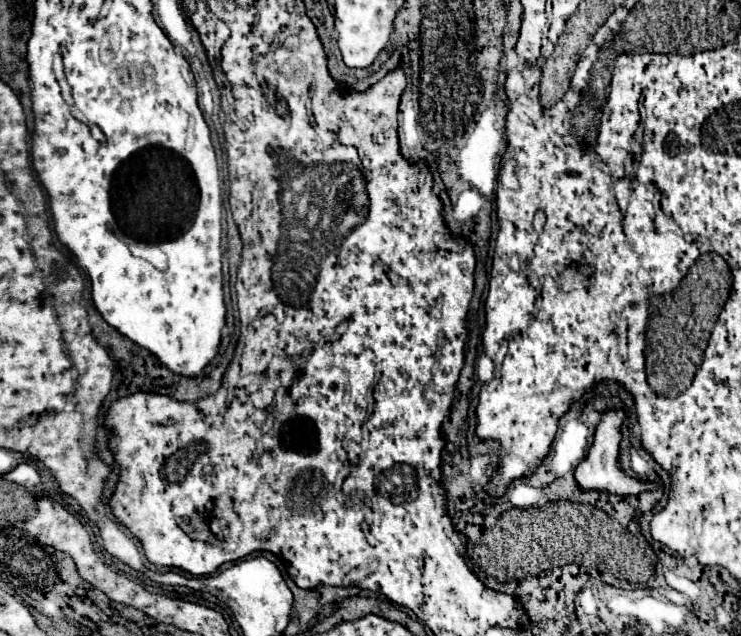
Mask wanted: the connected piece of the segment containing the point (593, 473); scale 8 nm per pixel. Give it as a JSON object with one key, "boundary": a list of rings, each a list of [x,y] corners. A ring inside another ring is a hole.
{"boundary":[[[609,409],[609,411],[601,413],[599,425],[595,429],[593,445],[591,445],[587,457],[575,469],[575,481],[579,483],[579,487],[583,491],[607,491],[607,493],[621,495],[621,497],[641,495],[645,491],[657,491],[657,483],[655,481],[641,481],[637,477],[627,475],[621,469],[619,455],[621,455],[621,425],[623,425],[623,421],[625,421],[623,409]]]}

